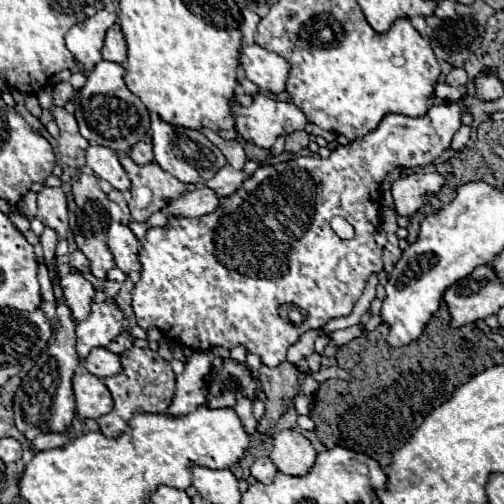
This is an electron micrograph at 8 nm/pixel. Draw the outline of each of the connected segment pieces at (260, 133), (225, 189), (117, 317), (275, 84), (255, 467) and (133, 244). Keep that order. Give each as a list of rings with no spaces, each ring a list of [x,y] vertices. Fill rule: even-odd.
[[[262,93],[252,95],[250,107],[232,105],[238,141],[252,141],[258,147],[270,149],[280,135],[288,135],[306,127],[306,117],[296,105],[274,101]]]
[[[226,163],[226,165],[220,169],[220,173],[216,173],[216,177],[212,177],[212,181],[206,183],[206,187],[216,189],[216,193],[218,193],[220,197],[226,197],[228,193],[234,193],[234,191],[244,183],[244,179],[248,179],[244,171],[238,171],[238,169],[234,169],[232,165]]]
[[[114,301],[92,303],[88,319],[76,325],[76,351],[80,361],[88,357],[94,347],[106,347],[116,335],[124,331],[124,315]]]
[[[244,45],[240,55],[240,67],[252,83],[262,91],[282,93],[286,89],[286,79],[290,73],[290,63],[258,45]]]
[[[260,457],[252,463],[250,473],[260,481],[260,483],[270,483],[274,479],[274,475],[278,473],[276,465],[270,461],[270,457]]]
[[[112,223],[108,229],[108,247],[114,255],[116,267],[124,271],[126,275],[132,271],[140,271],[138,263],[138,239],[134,233],[122,225],[122,223]]]

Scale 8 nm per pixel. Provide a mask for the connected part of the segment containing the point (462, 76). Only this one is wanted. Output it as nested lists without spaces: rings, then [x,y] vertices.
[[[462,67],[452,69],[452,71],[446,75],[446,83],[452,85],[452,87],[460,87],[460,89],[462,89],[462,87],[468,83],[468,75],[466,75],[466,71],[464,71]]]

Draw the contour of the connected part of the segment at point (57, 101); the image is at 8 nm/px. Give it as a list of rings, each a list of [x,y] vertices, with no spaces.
[[[56,83],[54,85],[54,91],[52,91],[52,97],[54,97],[54,105],[58,107],[64,107],[64,103],[68,99],[72,99],[76,95],[76,91],[72,89],[70,83]]]

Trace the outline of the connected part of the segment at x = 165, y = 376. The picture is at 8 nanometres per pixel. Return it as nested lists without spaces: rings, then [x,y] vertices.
[[[138,347],[128,349],[126,353],[120,355],[120,361],[122,361],[122,373],[104,379],[108,391],[112,393],[112,399],[114,399],[114,409],[108,415],[98,419],[100,431],[106,437],[118,437],[128,427],[128,421],[132,419],[134,413],[166,411],[172,403],[174,389],[176,389],[176,377],[174,377],[170,363],[164,361],[158,353],[150,351],[148,347],[146,349],[138,349]]]

